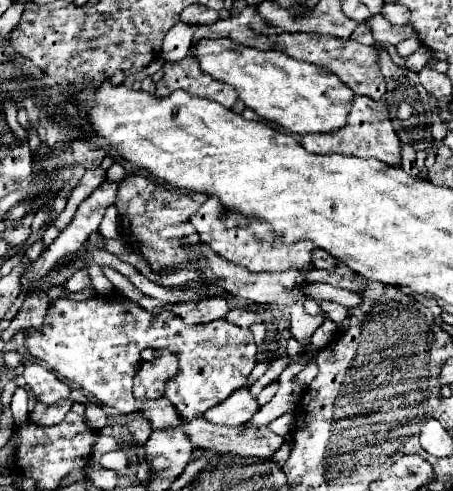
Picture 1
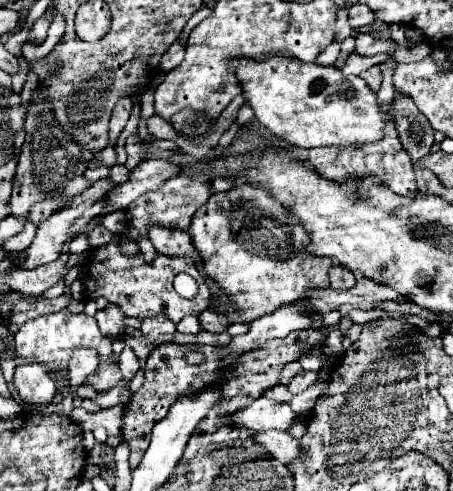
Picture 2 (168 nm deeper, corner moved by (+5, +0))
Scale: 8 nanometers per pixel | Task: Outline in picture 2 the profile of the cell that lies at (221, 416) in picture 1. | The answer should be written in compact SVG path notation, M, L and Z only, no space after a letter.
M258 397L244 409L234 411L228 415L232 427L238 429L252 429L252 431L268 431L268 429L288 429L296 415L286 403L276 403L264 397Z

